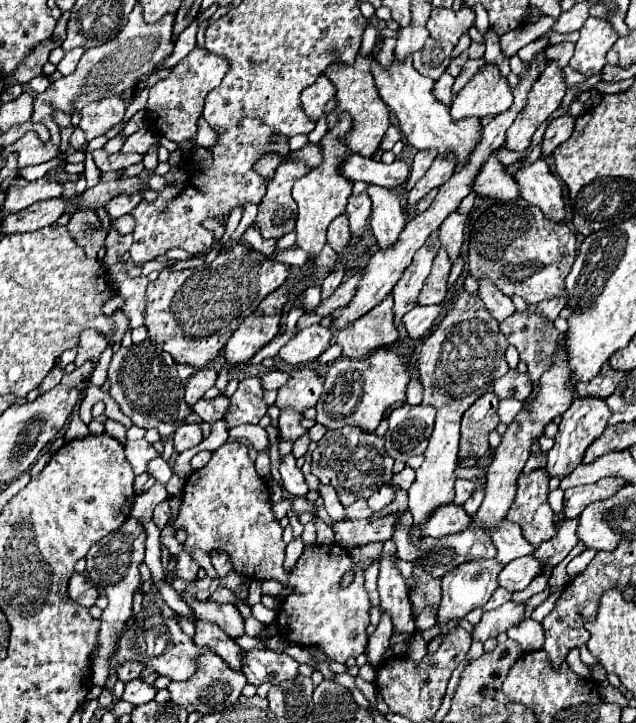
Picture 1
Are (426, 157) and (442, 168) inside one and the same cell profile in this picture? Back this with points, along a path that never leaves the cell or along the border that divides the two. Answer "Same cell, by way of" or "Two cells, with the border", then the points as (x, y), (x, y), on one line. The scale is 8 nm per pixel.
Two cells, with the border (406, 191), (413, 189), (415, 183), (427, 172), (427, 169), (429, 169), (429, 167), (433, 164), (433, 161), (438, 156)

